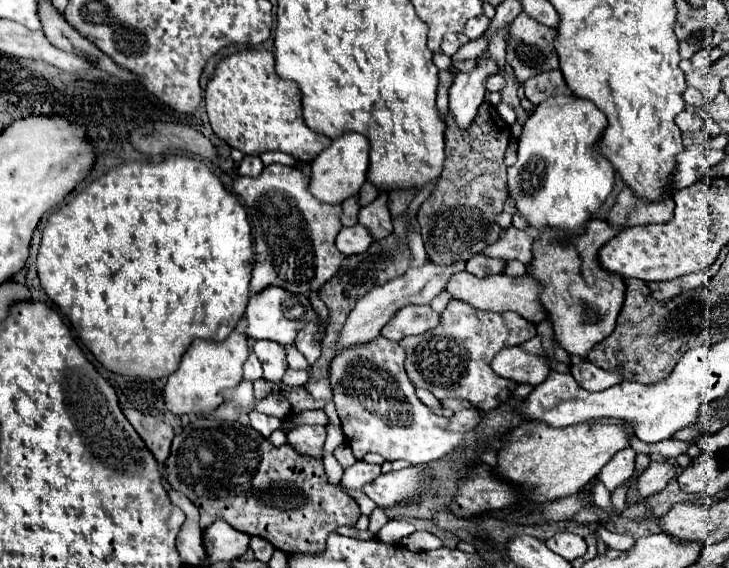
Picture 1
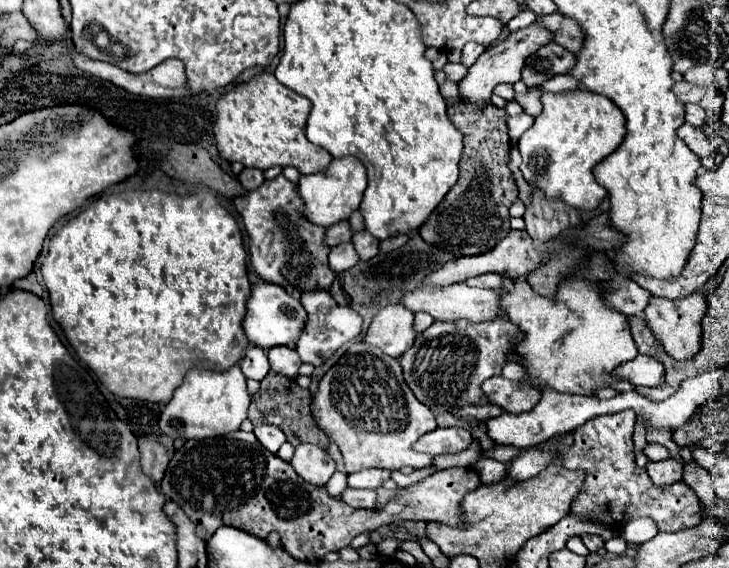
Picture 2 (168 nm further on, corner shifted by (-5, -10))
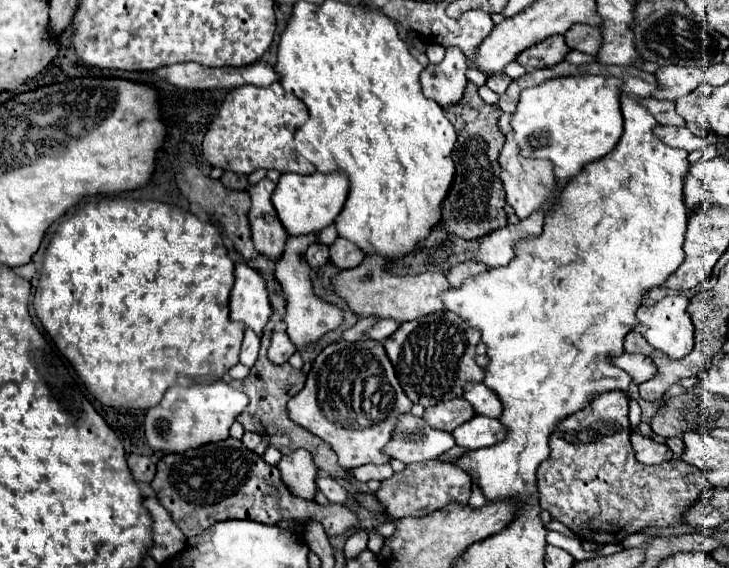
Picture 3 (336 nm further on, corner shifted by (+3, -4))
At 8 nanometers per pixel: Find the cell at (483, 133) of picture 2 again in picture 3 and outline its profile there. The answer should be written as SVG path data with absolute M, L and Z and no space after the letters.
M469 81L463 99L445 107L445 115L457 131L457 143L453 149L455 179L441 205L439 227L443 227L447 233L453 233L455 237L471 241L507 225L507 215L503 211L505 189L501 183L501 167L497 161L503 149L503 133L497 127L501 109L497 105L485 103L477 93L477 85Z

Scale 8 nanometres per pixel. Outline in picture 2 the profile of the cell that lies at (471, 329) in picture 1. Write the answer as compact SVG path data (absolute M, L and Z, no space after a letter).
M503 317L483 323L471 323L465 319L435 321L429 329L419 333L413 347L399 357L403 377L415 397L435 415L465 405L485 405L489 401L481 395L481 383L489 377L501 375L501 367L511 353L509 339L515 335L519 335L517 325Z

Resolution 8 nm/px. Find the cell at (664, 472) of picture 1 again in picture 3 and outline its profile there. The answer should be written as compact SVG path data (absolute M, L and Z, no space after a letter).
M639 431L631 435L631 445L635 449L635 459L643 465L659 465L663 461L673 459L673 453L669 453L667 445L661 445L653 439L647 439Z

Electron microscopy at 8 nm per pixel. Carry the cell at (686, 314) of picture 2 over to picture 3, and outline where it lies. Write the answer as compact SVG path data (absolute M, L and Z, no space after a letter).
M667 295L651 307L641 305L637 309L637 319L641 323L637 325L635 331L641 333L647 339L647 343L653 345L657 351L669 355L671 359L681 359L693 351L693 335L695 335L691 317L687 313L687 305L689 305L689 299L683 295Z

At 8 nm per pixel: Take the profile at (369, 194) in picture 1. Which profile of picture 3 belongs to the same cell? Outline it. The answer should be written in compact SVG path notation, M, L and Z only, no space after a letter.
M332 224L319 232L317 242L325 243L325 245L332 245L338 238L338 233L335 224Z

